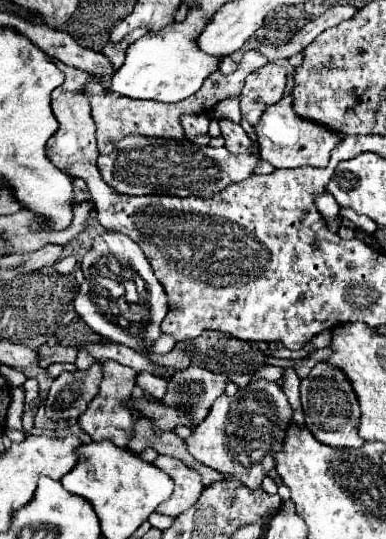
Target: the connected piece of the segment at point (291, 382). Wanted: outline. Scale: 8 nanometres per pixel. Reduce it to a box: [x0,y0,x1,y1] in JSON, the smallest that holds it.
[282,368,302,410]

